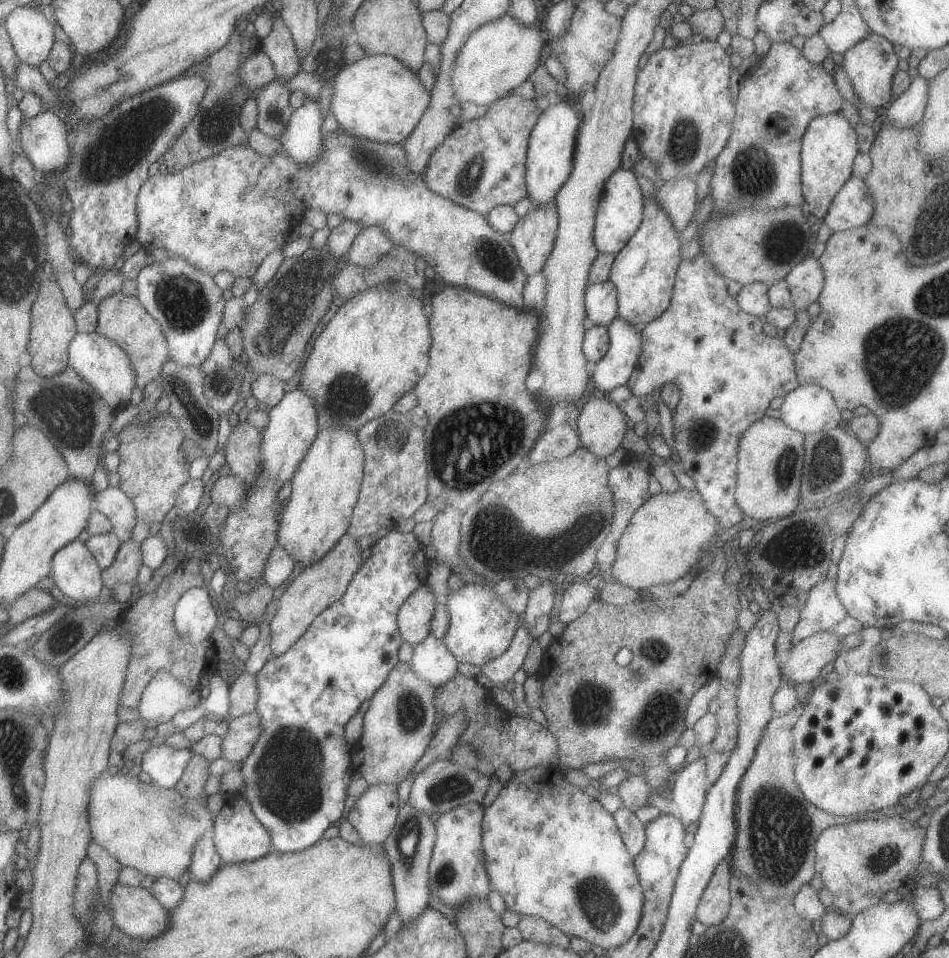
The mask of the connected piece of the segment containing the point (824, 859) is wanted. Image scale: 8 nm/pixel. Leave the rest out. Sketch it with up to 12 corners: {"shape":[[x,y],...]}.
{"shape":[[902,816],[826,828],[815,873],[856,916],[921,860]]}

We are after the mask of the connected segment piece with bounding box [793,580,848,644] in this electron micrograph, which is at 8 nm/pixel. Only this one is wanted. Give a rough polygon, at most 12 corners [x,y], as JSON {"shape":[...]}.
{"shape":[[835,582],[809,593],[793,644],[830,631],[847,618]]}

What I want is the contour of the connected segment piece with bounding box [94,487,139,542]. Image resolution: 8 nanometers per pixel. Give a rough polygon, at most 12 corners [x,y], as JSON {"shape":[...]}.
{"shape":[[119,487],[96,494],[94,508],[120,541],[131,540],[137,508]]}

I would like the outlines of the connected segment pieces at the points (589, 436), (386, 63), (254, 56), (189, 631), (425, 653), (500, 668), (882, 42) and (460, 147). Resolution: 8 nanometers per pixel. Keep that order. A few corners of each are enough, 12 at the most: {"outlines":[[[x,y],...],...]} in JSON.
{"outlines":[[[607,395],[580,412],[581,447],[605,459],[621,445],[627,422]],[[391,55],[328,82],[337,130],[402,144],[431,102]],[[263,51],[252,52],[241,65],[242,82],[253,90],[277,76]],[[189,589],[176,604],[175,628],[198,645],[219,626],[214,597]],[[430,634],[414,647],[414,673],[434,687],[457,674],[459,662]],[[520,626],[510,647],[482,666],[495,686],[522,667],[533,640]],[[872,32],[844,54],[842,66],[861,100],[892,100],[895,46]],[[510,94],[430,156],[431,192],[484,217],[528,198],[536,99]]]}

